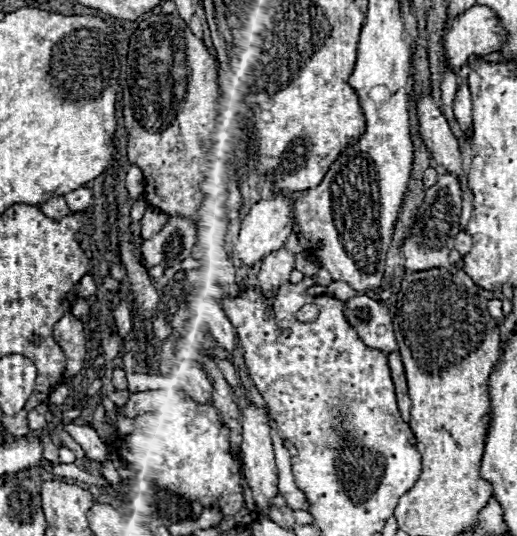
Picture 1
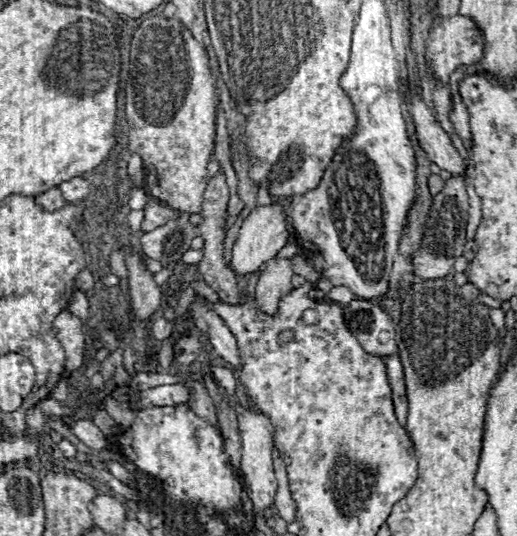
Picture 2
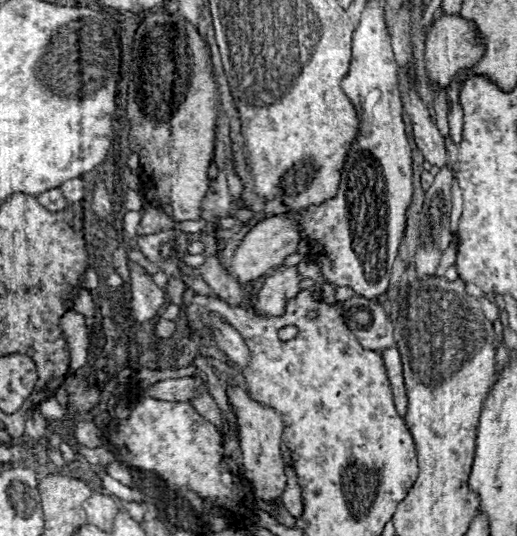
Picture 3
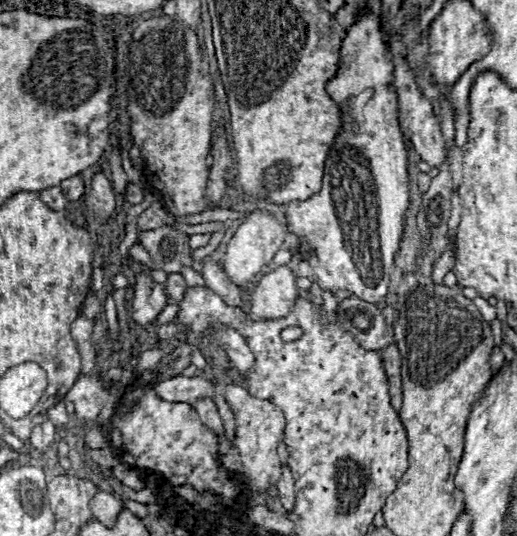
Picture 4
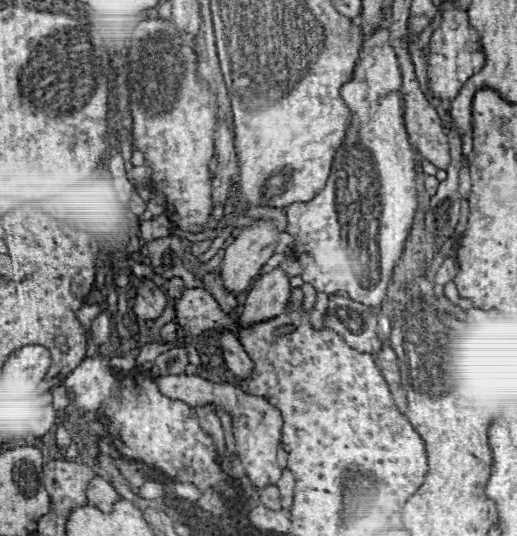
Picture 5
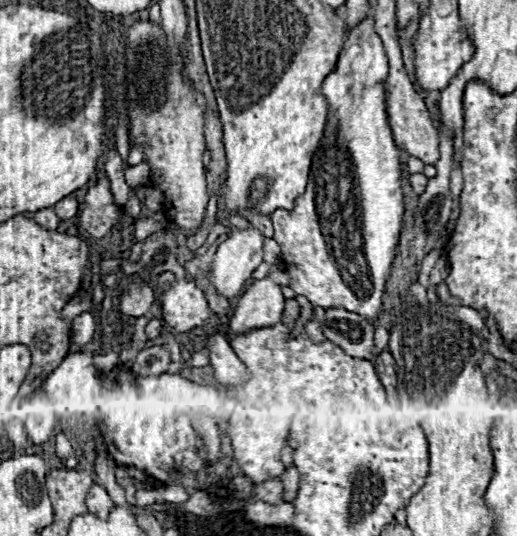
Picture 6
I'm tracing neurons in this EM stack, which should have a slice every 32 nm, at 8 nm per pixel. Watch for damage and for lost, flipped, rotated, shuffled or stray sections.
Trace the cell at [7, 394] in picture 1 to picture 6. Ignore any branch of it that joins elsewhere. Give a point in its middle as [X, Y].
[6, 370]

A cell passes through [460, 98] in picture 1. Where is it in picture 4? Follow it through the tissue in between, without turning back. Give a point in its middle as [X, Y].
[462, 124]

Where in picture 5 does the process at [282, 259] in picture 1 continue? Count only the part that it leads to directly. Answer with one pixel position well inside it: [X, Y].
[268, 299]

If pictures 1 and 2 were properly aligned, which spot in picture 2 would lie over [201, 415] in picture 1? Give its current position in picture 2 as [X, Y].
[203, 427]

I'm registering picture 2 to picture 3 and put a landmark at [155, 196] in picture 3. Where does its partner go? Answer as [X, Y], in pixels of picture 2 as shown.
[161, 191]

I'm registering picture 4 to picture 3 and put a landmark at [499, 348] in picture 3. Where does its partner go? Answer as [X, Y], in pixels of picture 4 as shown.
[496, 346]

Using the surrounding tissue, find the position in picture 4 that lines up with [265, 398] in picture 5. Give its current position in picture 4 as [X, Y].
[271, 398]

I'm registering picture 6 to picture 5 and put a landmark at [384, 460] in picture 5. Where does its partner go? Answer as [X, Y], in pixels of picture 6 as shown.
[391, 459]

